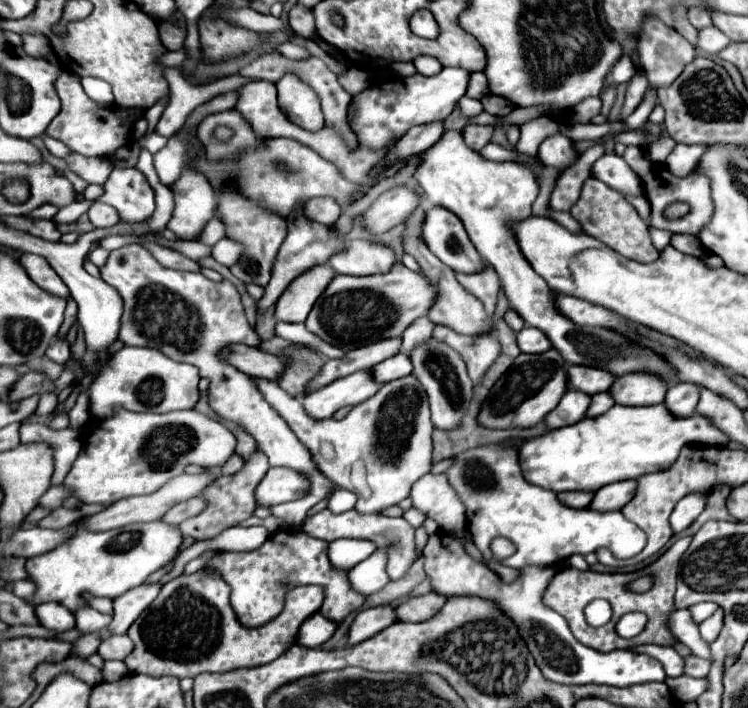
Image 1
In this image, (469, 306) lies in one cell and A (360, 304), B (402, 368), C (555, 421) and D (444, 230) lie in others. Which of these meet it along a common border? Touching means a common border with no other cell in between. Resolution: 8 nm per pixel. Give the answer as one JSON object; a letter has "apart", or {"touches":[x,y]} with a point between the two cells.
{"A":{"touches":[434,286]},"B":"apart","C":"apart","D":{"touches":[428,247]}}

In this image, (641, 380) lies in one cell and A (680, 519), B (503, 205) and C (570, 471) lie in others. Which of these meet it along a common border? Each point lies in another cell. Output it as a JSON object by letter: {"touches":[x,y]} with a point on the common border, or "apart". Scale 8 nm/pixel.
{"A":"apart","B":{"touches":[645,371]},"C":{"touches":[640,405]}}

